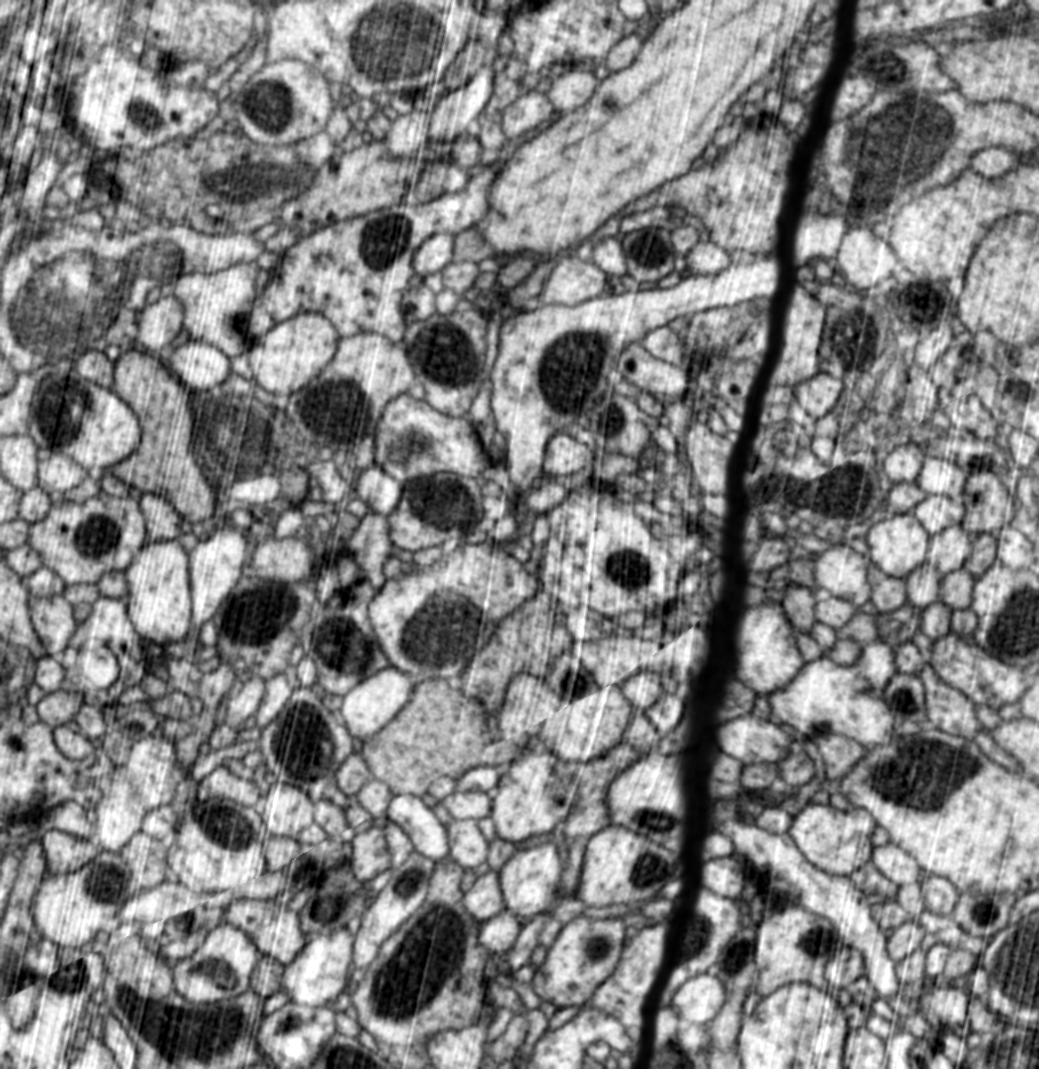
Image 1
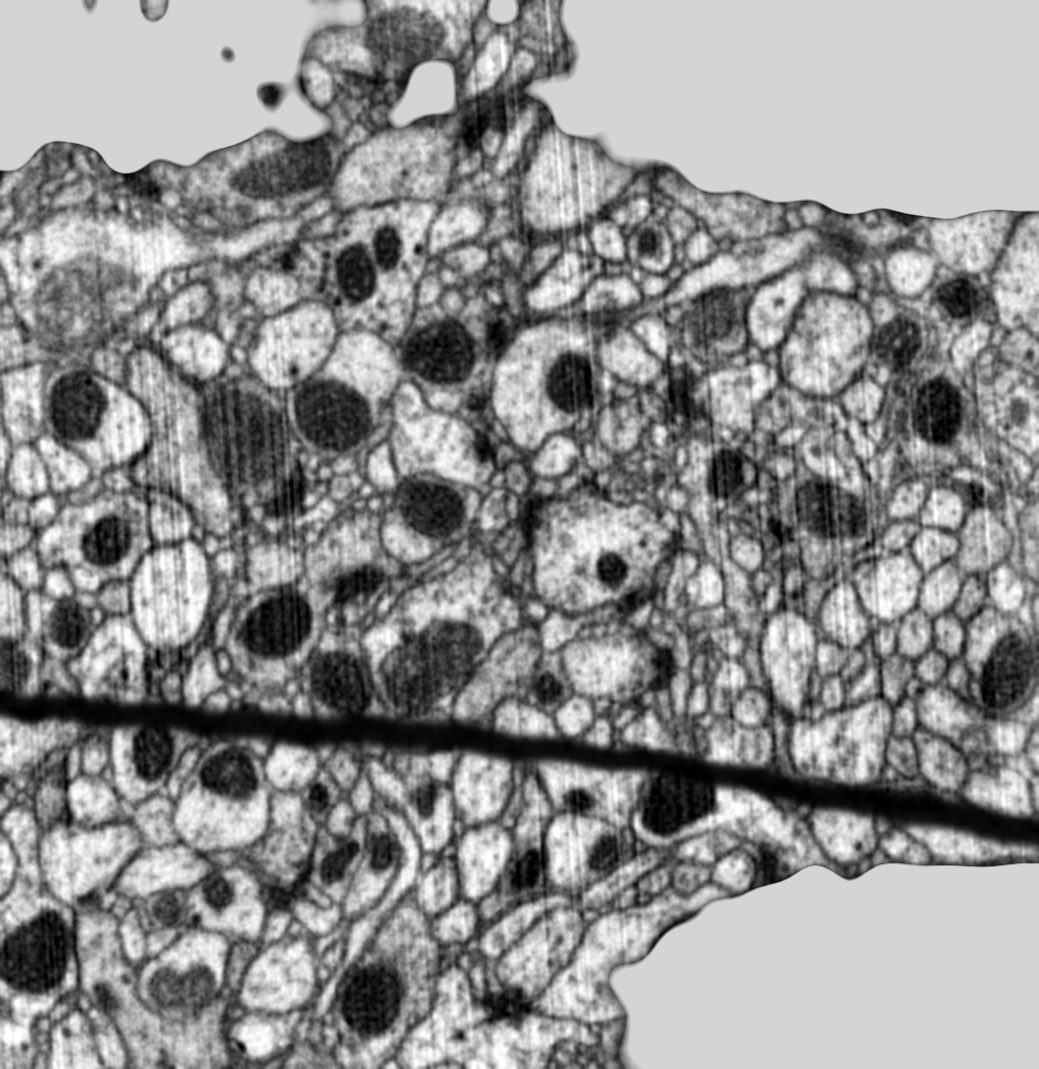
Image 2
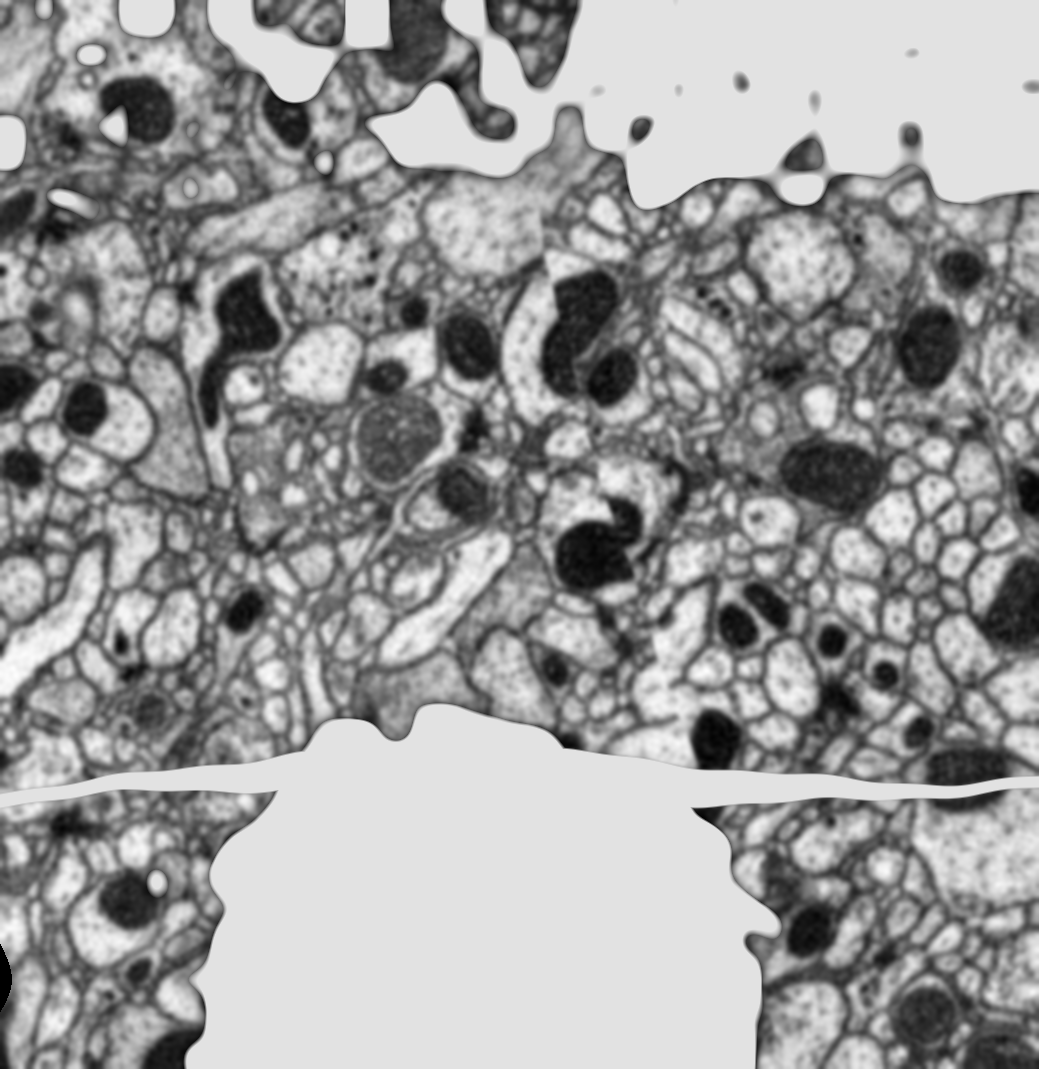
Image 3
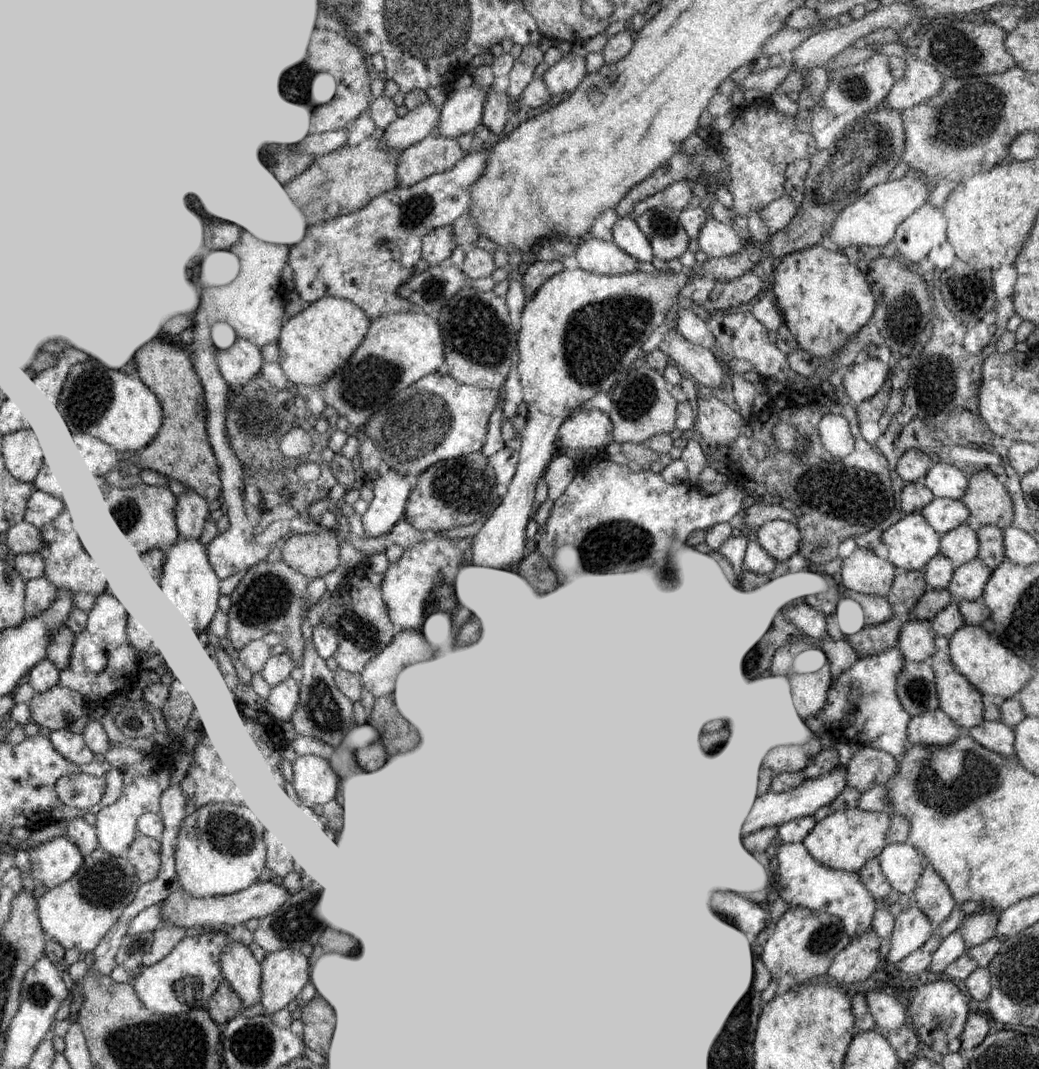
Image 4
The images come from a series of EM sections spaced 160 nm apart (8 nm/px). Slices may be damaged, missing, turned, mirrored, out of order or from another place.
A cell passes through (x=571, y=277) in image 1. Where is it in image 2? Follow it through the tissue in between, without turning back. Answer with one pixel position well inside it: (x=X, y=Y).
(x=566, y=282)

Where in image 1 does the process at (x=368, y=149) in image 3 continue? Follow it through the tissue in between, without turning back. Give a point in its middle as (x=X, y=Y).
(x=409, y=134)

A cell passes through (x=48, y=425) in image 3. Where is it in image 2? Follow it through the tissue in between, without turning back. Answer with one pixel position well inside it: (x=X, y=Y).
(x=28, y=478)

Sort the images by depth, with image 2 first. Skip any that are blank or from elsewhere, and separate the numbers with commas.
2, 1, 4, 3

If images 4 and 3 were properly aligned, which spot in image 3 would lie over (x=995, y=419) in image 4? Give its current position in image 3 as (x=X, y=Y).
(x=988, y=392)

